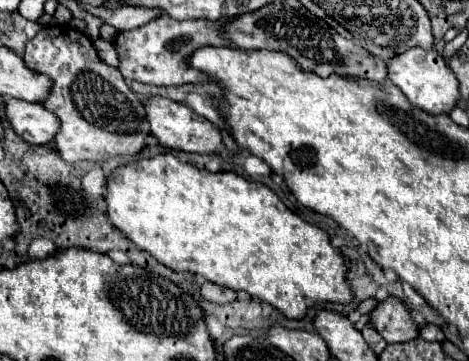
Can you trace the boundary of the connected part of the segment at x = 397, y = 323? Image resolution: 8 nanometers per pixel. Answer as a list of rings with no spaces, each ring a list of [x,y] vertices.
[[[388,296],[370,312],[370,324],[386,342],[408,342],[418,336],[418,324],[412,322],[402,300]]]

